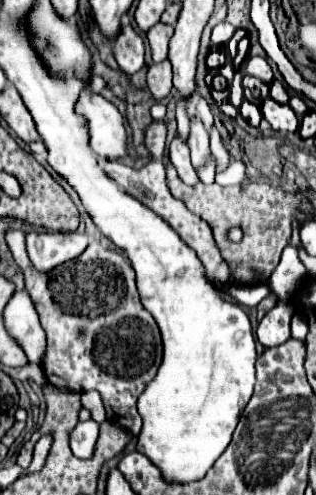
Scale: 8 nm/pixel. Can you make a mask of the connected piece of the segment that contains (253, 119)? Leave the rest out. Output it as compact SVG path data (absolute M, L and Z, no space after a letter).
M243 101L243 105L239 107L239 113L241 113L241 117L249 123L249 125L253 125L253 127L259 127L259 123L261 123L261 107L259 105L253 105L253 103L249 103L249 101Z

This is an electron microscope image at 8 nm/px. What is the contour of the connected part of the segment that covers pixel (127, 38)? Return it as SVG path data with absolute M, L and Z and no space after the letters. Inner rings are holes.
M127 21L121 27L121 33L113 39L113 55L121 71L127 75L137 73L145 65L143 37L131 25L127 25Z

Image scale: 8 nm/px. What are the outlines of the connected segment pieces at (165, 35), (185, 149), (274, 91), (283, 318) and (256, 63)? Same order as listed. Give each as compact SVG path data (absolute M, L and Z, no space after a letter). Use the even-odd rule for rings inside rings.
M161 21L147 31L147 41L149 41L155 63L159 63L167 57L167 43L169 43L171 35L173 35L173 25L167 25Z
M177 133L169 145L169 157L173 161L173 165L177 167L177 173L181 177L181 181L185 181L187 185L195 185L199 181L193 165L191 165L191 151L189 145L181 139L181 135Z
M277 79L271 83L271 99L279 101L279 103L287 103L287 101L289 101L289 93L287 93L287 89L285 89L283 83L277 81Z
M277 301L277 305L261 319L257 327L257 339L263 347L277 347L291 337L291 317L289 301Z
M259 55L247 59L247 63L245 63L245 73L247 73L247 75L253 75L253 77L259 77L259 79L265 81L265 83L271 83L271 81L273 81L271 65L267 63L265 57L259 57Z

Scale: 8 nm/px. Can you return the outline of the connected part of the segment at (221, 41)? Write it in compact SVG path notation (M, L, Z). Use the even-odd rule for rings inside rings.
M221 23L221 25L217 25L217 27L213 29L211 41L213 41L215 45L227 45L227 41L233 37L231 31L235 31L235 29L231 29L227 23Z

